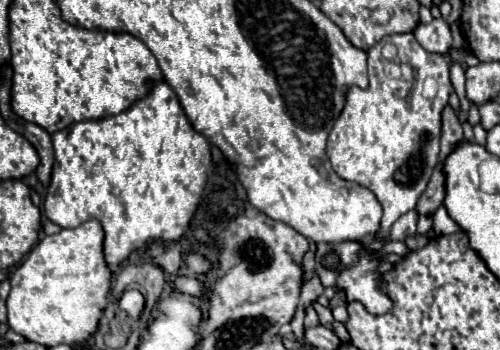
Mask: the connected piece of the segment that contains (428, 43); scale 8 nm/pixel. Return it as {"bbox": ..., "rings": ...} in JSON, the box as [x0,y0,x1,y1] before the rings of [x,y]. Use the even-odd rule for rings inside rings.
{"bbox":[416,20,452,54],"rings":[[[432,20],[430,24],[422,24],[418,28],[418,36],[416,40],[420,42],[420,46],[432,54],[444,54],[450,52],[452,46],[452,36],[450,36],[450,28],[444,20]]]}

